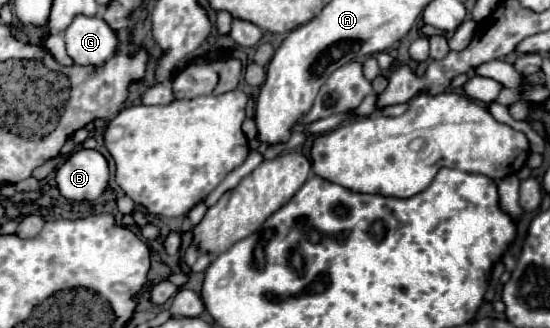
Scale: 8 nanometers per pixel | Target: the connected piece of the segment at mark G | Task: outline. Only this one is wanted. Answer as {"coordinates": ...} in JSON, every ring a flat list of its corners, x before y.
{"coordinates":[[78,16,64,32,68,56,82,66,98,66,114,56,118,34,100,16]]}

